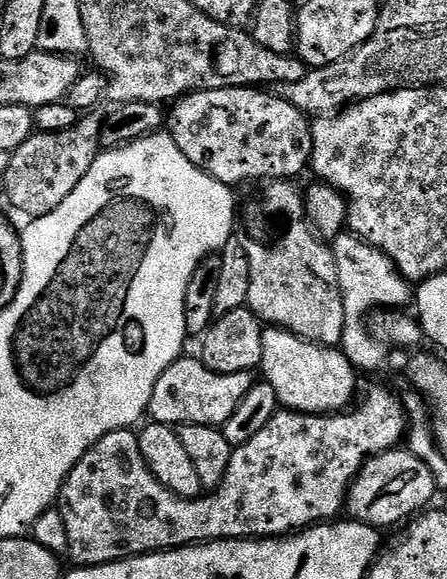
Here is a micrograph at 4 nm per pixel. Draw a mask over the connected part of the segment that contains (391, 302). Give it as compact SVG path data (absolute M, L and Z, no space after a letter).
M342 234L335 237L331 242L335 266L337 267L337 277L339 278L339 290L343 294L343 310L345 311L345 325L343 326L343 338L339 345L340 351L344 352L345 357L349 359L354 368L364 372L377 372L389 360L390 345L384 344L373 336L370 325L367 321L370 319L374 310L401 310L406 306L405 303L412 301L415 296L414 289L410 281L401 275L397 265L387 258L375 246L371 246L366 240L360 240L358 236L352 234Z

